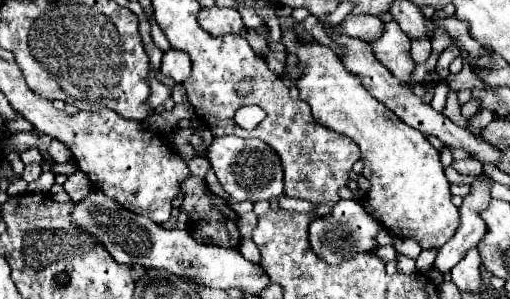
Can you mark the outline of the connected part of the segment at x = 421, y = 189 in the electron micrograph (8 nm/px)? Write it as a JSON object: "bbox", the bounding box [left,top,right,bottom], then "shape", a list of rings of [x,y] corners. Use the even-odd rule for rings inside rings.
{"bbox":[282,30,460,248],"shape":[[[294,30],[282,32],[282,44],[288,54],[298,58],[302,76],[296,80],[296,88],[300,90],[300,98],[310,104],[316,122],[350,136],[358,144],[364,162],[362,176],[372,184],[362,202],[368,214],[374,220],[382,220],[382,226],[398,238],[418,240],[422,248],[444,246],[460,226],[460,218],[458,208],[452,204],[450,184],[444,176],[438,150],[434,150],[420,130],[400,122],[392,110],[370,96],[342,66],[332,48],[316,40],[304,42]]]}

